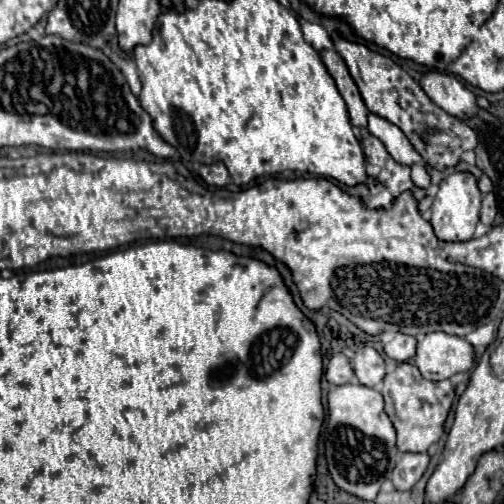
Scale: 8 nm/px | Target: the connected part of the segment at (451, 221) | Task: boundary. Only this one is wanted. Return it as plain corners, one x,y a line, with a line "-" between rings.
455,172
447,176
439,184
439,192
435,194
431,206
431,226
439,240
445,242
465,242
473,238
475,226
479,222
479,208
481,208
481,192
477,188
477,180
471,172

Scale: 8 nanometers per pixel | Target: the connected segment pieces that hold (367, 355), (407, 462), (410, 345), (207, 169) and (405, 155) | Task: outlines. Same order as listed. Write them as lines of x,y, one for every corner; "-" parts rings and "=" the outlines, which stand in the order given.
371,346
359,348
355,352
353,370
355,370
357,380
361,384
365,384
365,386
371,386
371,388
377,386
385,378
385,362
379,356
379,352
375,348
371,348
=
405,452
403,458
399,460
399,464
393,470
393,484
397,490
409,490
425,472
429,464
429,454
421,452
421,454
413,454
413,452
=
395,334
395,338
389,344
385,344
385,354
397,362
407,362
415,356
415,346
417,340
413,336
=
215,162
215,164
207,164
199,168
199,176
209,184
209,186
227,186
231,182
231,176
227,172
227,166
223,162
=
369,112
367,130
385,144
387,152
393,156
395,162
405,164
405,166
425,164
425,160
419,156
419,152
415,152
415,148
407,140
407,136
395,124
391,124
389,120
385,120
385,118

